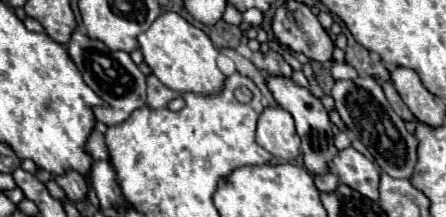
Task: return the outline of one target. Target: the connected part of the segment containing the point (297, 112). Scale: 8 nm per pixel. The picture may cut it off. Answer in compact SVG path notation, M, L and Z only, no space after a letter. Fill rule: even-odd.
M268 76L268 86L276 98L276 102L292 112L292 118L296 122L296 130L298 130L298 136L302 140L302 154L304 154L304 164L310 172L318 174L318 172L324 172L330 164L332 164L332 158L336 156L336 148L334 148L334 136L332 136L332 124L330 124L330 118L322 106L322 102L318 98L314 98L310 94L308 88L302 88L298 86L294 80L290 78L282 78L282 76Z

